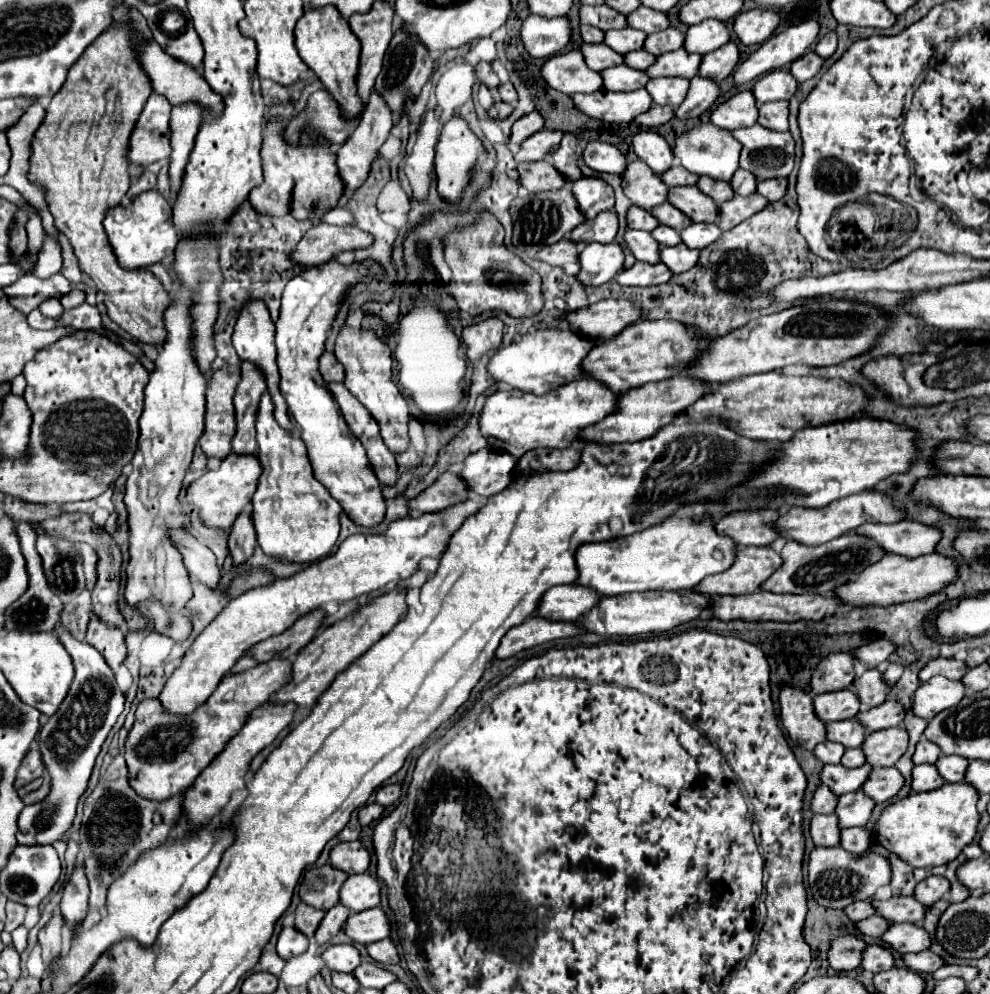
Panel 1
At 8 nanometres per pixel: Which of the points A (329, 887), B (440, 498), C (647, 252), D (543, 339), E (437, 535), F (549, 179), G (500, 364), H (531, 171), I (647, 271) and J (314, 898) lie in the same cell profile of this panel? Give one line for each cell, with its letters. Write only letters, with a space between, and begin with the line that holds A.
A J
B
C
D G
E
F H
I

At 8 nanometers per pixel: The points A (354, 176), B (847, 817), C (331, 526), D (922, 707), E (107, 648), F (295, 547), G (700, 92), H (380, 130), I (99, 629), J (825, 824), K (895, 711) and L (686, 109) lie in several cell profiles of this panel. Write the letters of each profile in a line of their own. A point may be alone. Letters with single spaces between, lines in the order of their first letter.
A H
B
C F
D
E I
G L
J
K

